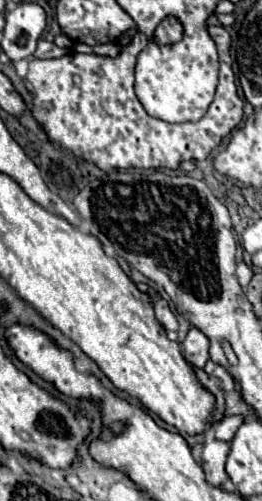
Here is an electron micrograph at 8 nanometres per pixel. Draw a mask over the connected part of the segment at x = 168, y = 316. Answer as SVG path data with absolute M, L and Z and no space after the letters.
M159 299L159 301L155 303L155 315L157 315L157 319L165 325L167 331L177 331L177 329L179 329L177 317L171 313L169 303L167 303L165 299Z

